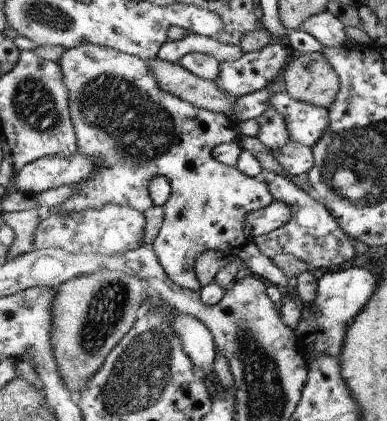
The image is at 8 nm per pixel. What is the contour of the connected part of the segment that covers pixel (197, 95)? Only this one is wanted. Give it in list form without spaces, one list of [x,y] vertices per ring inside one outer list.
[[[158,57],[149,64],[161,89],[199,108],[229,116],[235,113],[238,98],[225,93],[215,81],[197,77],[180,63],[166,62]]]

